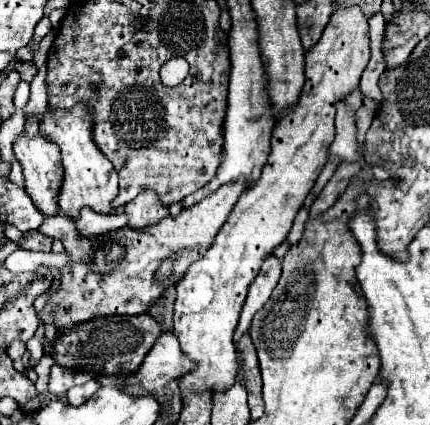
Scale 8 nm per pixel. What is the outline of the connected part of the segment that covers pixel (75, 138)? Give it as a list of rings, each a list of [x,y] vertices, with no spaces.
[[[77,104],[77,108],[73,108],[67,114],[61,110],[55,110],[55,112],[47,110],[43,122],[39,124],[39,134],[49,138],[61,150],[61,160],[65,168],[65,180],[59,196],[61,212],[73,220],[79,218],[79,212],[83,208],[91,208],[97,214],[115,214],[115,208],[111,206],[111,202],[115,200],[119,190],[117,172],[113,164],[105,158],[105,154],[93,144],[89,108],[85,108],[85,104]]]

